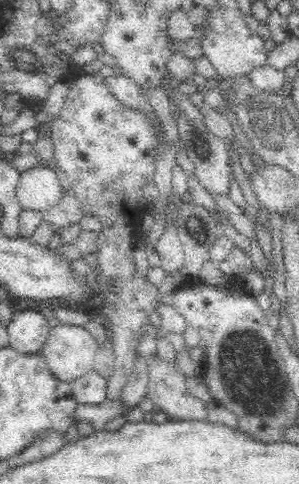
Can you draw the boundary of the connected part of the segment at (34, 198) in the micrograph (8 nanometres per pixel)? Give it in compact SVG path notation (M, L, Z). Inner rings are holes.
M49 165L30 168L18 178L16 197L21 208L49 211L64 194L54 168Z

